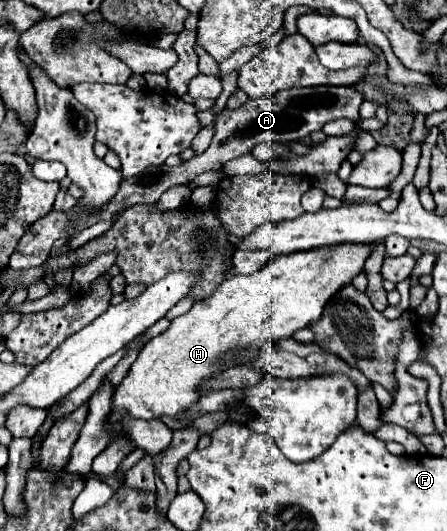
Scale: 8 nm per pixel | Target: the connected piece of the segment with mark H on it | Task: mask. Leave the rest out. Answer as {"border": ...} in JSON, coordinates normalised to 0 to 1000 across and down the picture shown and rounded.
{"border":[[[830,460],[723,463],[718,471],[611,486],[562,520],[517,516],[477,557],[383,603],[378,618],[338,637],[311,663],[248,750],[248,780],[239,783],[244,832],[289,829],[275,814],[275,791],[248,791],[262,772],[275,772],[298,791],[360,791],[369,783],[396,791],[463,742],[450,734],[459,716],[517,689],[570,678],[597,644],[651,637],[664,621],[709,606],[727,569],[812,508],[830,471]]]}

